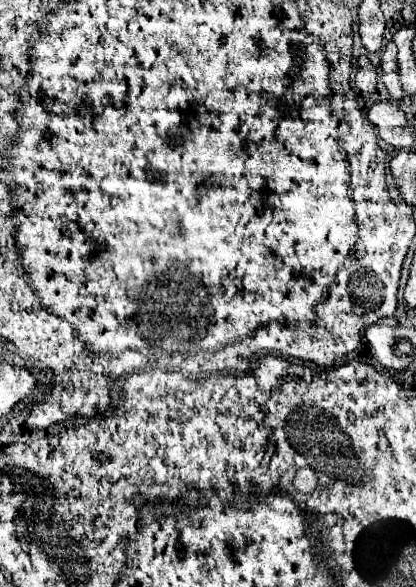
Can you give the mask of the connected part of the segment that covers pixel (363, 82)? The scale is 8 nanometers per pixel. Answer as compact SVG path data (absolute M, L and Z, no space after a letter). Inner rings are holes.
M359 56L359 68L357 68L355 84L357 84L357 88L363 94L375 92L375 86L377 86L377 68L371 64L371 60L367 56Z

